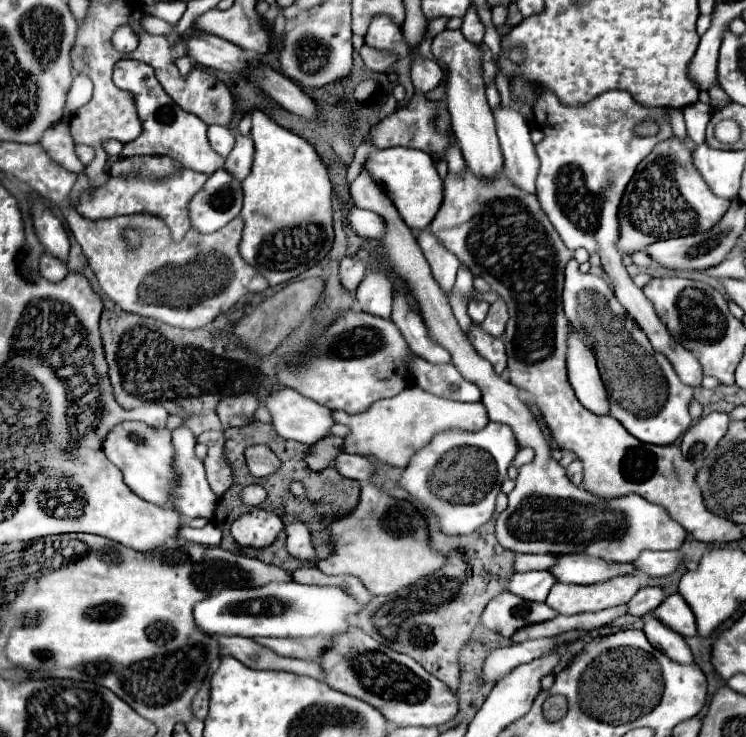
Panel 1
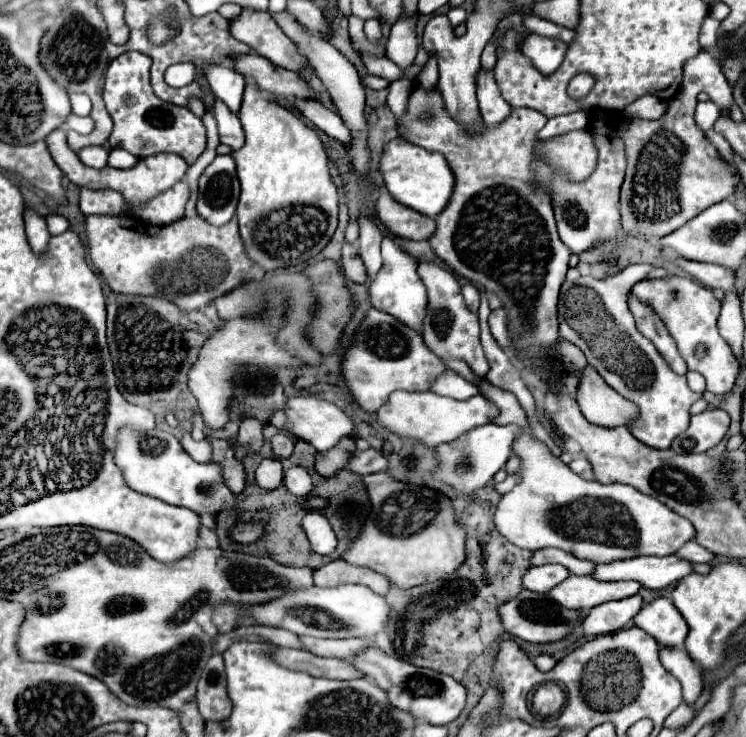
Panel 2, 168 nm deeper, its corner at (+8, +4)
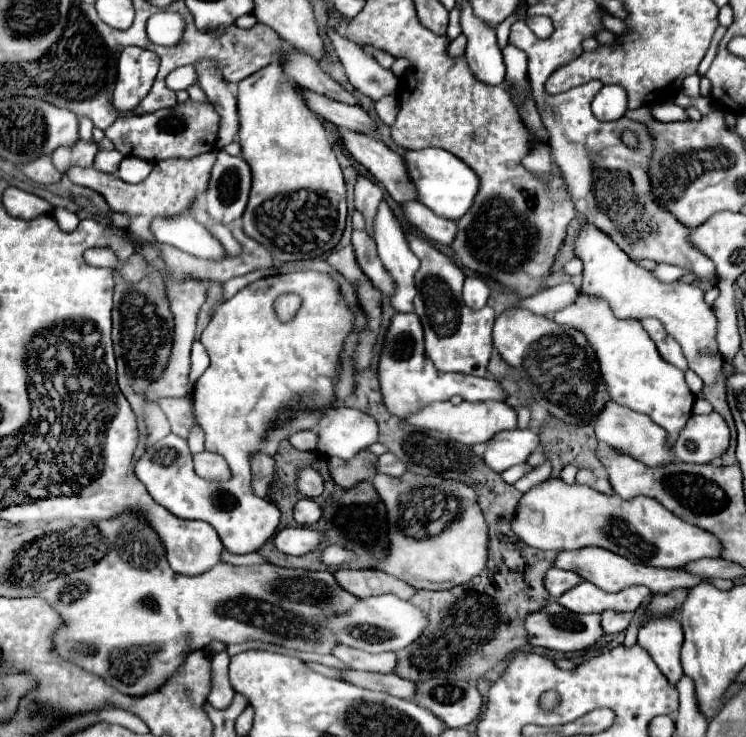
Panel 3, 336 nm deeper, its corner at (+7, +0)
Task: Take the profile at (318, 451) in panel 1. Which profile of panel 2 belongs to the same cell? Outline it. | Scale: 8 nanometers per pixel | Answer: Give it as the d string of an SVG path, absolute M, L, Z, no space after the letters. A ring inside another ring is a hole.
M344 437L336 447L332 447L328 451L316 455L316 471L320 475L324 475L324 477L332 477L342 467L348 465L348 461L352 459L354 453L356 453L354 437Z

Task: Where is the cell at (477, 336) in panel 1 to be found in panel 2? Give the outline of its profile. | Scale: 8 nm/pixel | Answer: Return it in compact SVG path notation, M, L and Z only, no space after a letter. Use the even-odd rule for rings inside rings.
M420 257L418 261L418 275L428 289L428 315L424 317L424 333L422 333L426 347L438 357L464 361L476 375L484 377L484 373L488 373L488 361L480 345L478 315L468 311L468 307L464 305L456 275L446 267L432 263L424 257Z

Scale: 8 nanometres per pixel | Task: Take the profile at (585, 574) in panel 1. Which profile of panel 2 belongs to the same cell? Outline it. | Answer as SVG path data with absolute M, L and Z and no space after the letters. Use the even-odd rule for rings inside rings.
M668 555L668 557L634 557L626 561L600 563L596 565L592 577L598 581L632 579L648 589L664 589L676 585L690 573L694 573L692 563L682 561L676 555Z

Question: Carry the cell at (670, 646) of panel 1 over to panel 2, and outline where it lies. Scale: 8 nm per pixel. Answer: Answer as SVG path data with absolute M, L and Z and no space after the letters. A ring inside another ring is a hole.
M662 647L660 661L680 681L684 703L694 705L694 701L700 697L700 691L704 687L700 667L694 665L694 661L688 657L688 653L682 647L678 647L678 649Z

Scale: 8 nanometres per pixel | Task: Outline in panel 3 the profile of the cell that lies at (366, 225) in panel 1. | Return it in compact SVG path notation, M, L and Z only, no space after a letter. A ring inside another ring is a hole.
M407 201L401 203L403 215L407 219L407 223L421 233L425 239L433 241L433 243L443 243L443 245L451 245L453 237L455 237L455 221L437 217L433 211L429 211L425 205L417 203L417 201Z

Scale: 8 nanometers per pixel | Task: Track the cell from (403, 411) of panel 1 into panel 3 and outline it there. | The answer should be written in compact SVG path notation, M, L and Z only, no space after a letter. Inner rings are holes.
M437 401L431 405L425 405L417 413L411 413L405 417L405 423L417 427L417 429L427 429L427 431L439 431L451 437L457 443L463 445L473 445L481 441L489 441L495 433L505 431L505 429L515 429L517 427L517 415L515 411L501 401L463 401L459 405L453 405L451 401Z

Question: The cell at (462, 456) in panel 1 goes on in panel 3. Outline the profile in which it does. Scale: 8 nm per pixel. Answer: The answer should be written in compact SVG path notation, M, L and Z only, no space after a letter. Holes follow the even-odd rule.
M513 429L513 431L501 431L487 443L471 445L471 451L485 461L485 465L495 471L503 473L505 469L525 463L529 453L533 453L539 447L539 435L531 429Z

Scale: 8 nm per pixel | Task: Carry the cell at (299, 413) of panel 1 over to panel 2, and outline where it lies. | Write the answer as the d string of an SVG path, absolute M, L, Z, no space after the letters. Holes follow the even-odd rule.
M294 397L284 409L290 433L308 441L318 451L332 449L342 437L354 435L354 421L330 401Z

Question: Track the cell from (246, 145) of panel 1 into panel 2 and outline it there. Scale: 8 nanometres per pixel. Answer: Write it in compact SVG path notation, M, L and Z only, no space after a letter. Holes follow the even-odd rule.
M214 101L214 117L218 121L218 137L220 143L230 145L234 151L238 151L244 145L244 131L240 125L240 119L236 113L232 113L224 101Z

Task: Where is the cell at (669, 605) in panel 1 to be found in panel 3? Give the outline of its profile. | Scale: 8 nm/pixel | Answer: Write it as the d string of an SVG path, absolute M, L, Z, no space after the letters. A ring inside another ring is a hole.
M675 615L651 617L645 625L641 625L637 643L647 649L671 685L681 679L683 669L679 663L679 651L683 645L683 629Z

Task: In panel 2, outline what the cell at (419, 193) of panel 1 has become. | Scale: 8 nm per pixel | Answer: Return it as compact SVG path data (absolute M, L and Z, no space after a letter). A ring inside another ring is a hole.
M402 137L392 139L384 147L380 171L386 181L386 189L398 203L408 205L428 217L436 217L440 211L444 211L444 207L448 205L448 201L454 193L456 177L448 165L448 161L444 159L444 155L438 151L426 151L424 147L404 141Z

